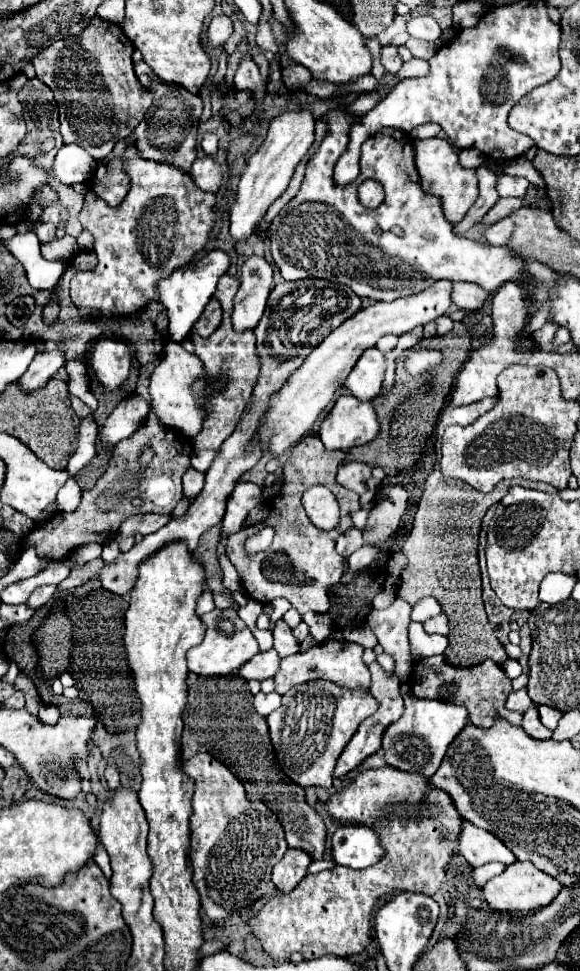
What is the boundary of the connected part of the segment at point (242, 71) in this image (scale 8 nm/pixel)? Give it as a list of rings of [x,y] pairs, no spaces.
[[[242,54],[240,66],[234,76],[234,86],[236,90],[252,90],[256,98],[262,98],[266,94],[266,82],[262,80],[258,66],[250,54]]]

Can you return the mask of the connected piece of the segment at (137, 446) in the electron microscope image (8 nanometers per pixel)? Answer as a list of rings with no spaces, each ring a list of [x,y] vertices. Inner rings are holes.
[[[150,414],[140,430],[136,430],[130,438],[114,446],[106,472],[102,474],[102,478],[98,478],[94,488],[84,490],[80,506],[72,514],[56,514],[48,518],[42,526],[34,528],[24,540],[21,540],[21,551],[26,550],[26,546],[34,544],[40,556],[52,554],[54,558],[62,558],[70,554],[72,548],[78,544],[90,544],[90,542],[104,544],[112,540],[120,524],[132,514],[138,512],[170,514],[176,508],[178,500],[182,498],[182,474],[190,466],[190,452],[192,452],[190,438],[164,428],[158,422],[158,418]],[[144,446],[152,446],[156,452],[154,462],[146,470],[138,466],[138,456]],[[134,498],[142,500],[140,508],[132,506]]]

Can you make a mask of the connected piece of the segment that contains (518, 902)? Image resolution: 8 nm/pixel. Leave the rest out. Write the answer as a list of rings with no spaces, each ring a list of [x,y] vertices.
[[[514,862],[500,876],[494,876],[486,886],[482,886],[482,898],[494,912],[530,912],[548,906],[562,886],[532,862]]]

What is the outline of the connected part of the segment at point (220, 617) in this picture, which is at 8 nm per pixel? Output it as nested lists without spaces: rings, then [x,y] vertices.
[[[212,610],[202,616],[202,622],[208,626],[202,644],[188,652],[188,668],[190,672],[202,676],[228,676],[236,672],[244,662],[248,662],[254,654],[258,654],[258,642],[252,630],[242,622],[236,610]]]

